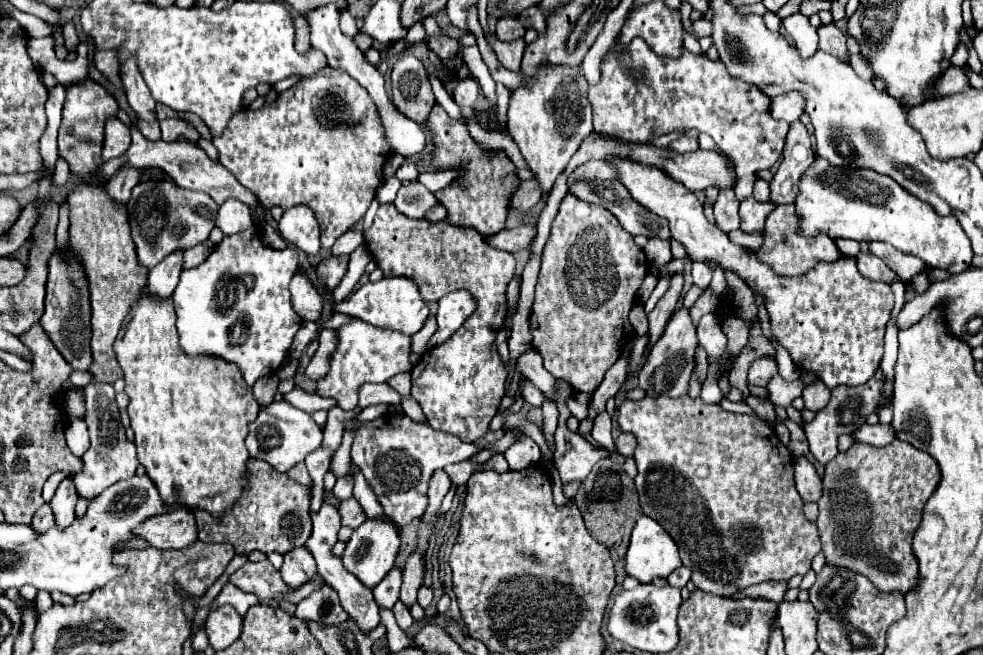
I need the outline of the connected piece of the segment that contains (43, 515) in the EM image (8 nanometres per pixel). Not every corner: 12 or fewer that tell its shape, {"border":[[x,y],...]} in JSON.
{"border":[[44,503],[34,519],[32,529],[46,533],[54,525],[54,515]]}

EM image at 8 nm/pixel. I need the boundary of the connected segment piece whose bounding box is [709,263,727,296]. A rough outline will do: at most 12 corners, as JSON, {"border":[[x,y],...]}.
{"border":[[720,267],[714,269],[710,287],[718,296],[727,286],[724,271]]}

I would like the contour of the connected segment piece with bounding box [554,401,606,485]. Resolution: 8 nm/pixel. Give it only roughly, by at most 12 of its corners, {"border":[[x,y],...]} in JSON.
{"border":[[558,401],[554,465],[564,485],[584,481],[606,457],[568,431],[570,411]]}

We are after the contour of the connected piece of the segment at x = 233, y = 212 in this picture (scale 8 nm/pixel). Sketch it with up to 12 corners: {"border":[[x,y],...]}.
{"border":[[228,199],[218,211],[216,225],[224,235],[242,233],[254,223],[250,209]]}

